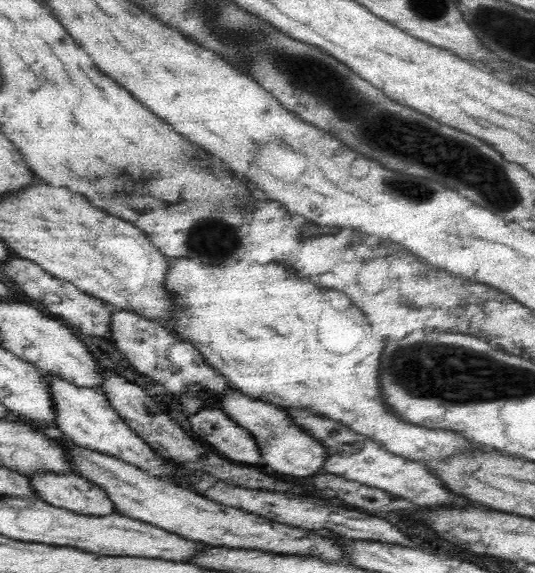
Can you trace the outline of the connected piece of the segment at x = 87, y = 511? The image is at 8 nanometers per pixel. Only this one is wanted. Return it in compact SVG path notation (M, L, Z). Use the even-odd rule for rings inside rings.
M37 473L29 479L40 499L58 509L95 517L119 515L108 494L86 478L73 474Z

